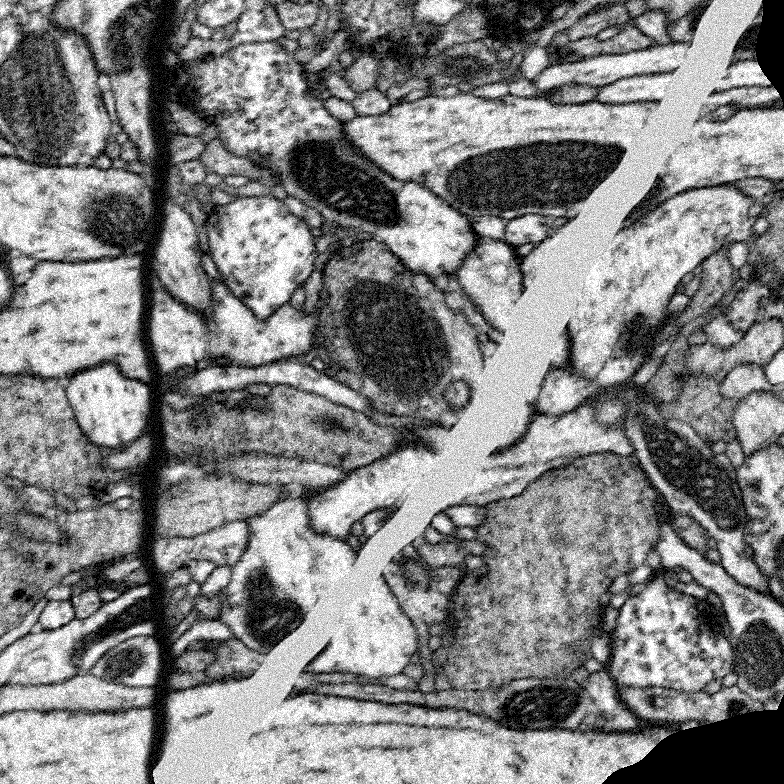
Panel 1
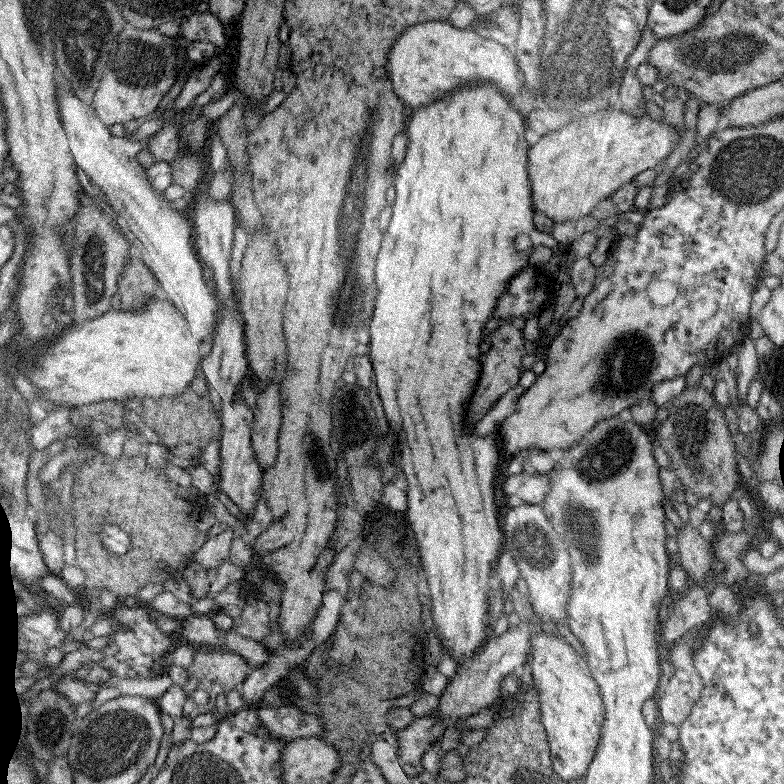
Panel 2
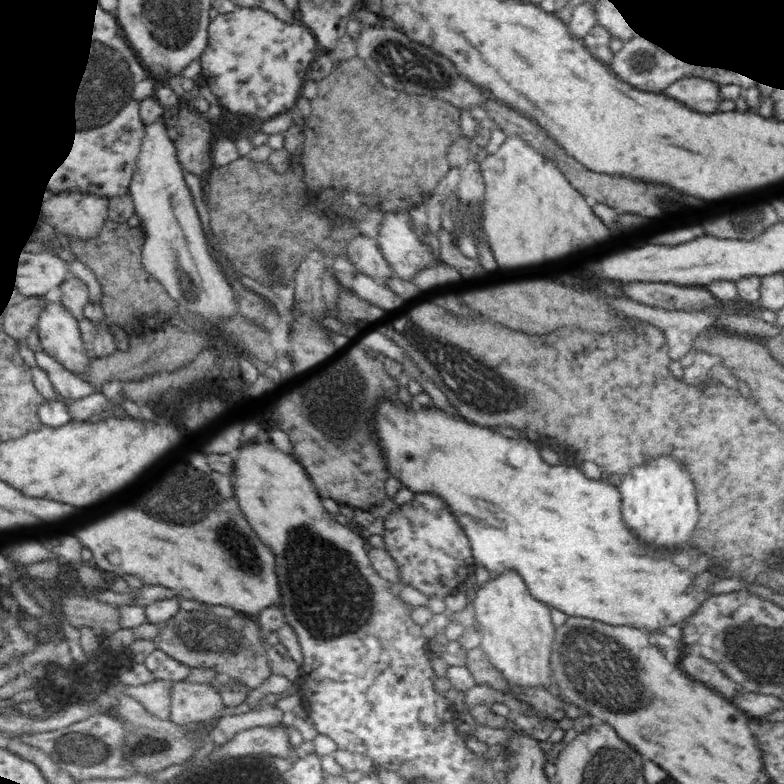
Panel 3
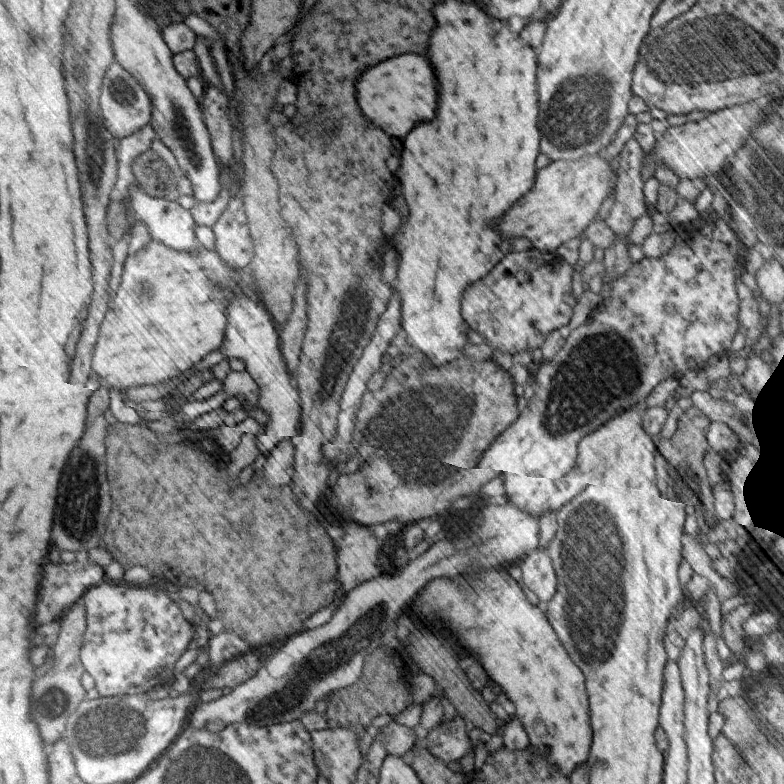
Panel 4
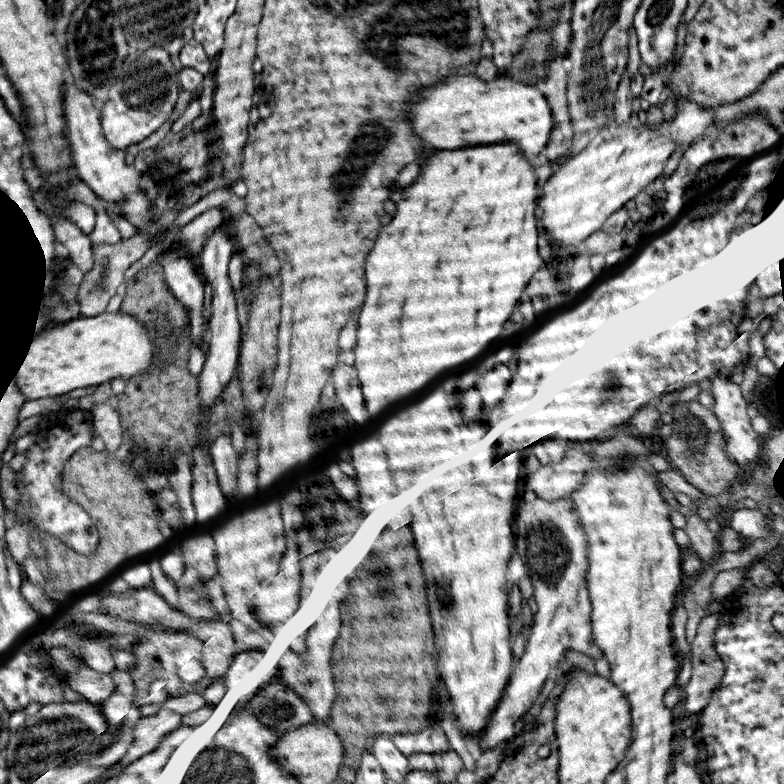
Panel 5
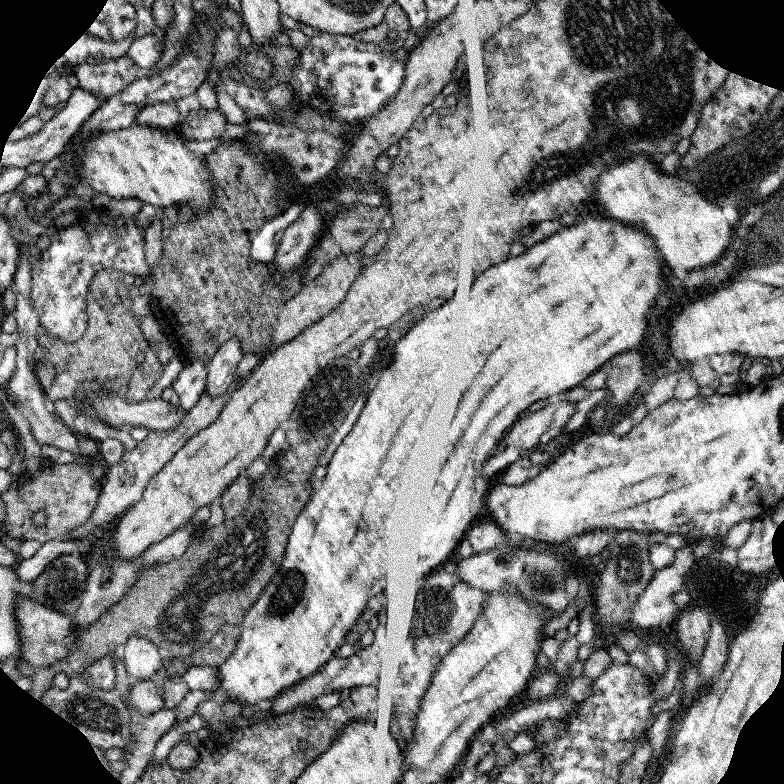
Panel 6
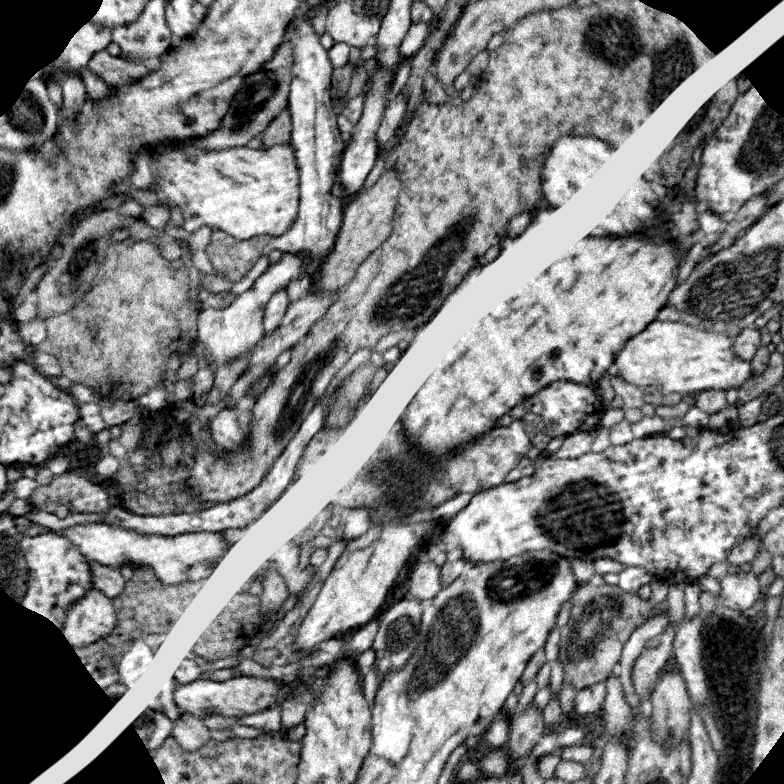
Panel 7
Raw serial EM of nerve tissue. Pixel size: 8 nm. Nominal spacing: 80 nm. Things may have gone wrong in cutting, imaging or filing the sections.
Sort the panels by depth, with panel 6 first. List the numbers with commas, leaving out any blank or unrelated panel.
6, 5, 2, 7, 3, 4, 1

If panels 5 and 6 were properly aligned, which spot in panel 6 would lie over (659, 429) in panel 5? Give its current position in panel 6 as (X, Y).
(598, 565)

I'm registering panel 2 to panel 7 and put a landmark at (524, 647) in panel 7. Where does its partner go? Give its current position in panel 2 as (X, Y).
(654, 506)

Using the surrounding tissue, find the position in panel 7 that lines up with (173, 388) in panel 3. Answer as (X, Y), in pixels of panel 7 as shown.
(305, 625)

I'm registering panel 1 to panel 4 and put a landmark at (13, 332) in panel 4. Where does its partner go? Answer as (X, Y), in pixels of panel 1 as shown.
(362, 768)

